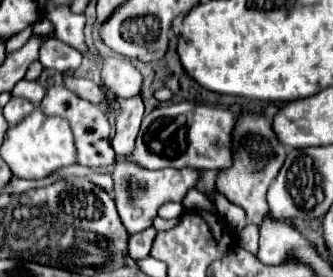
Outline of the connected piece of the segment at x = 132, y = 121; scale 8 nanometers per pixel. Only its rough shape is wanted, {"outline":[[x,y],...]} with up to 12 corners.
{"outline":[[115,99],[117,123],[111,141],[117,155],[135,147],[143,101]]}

